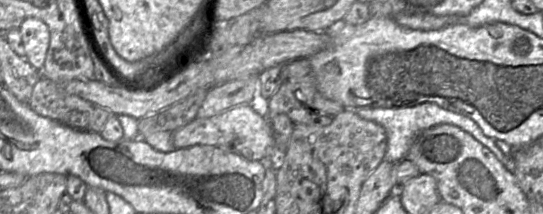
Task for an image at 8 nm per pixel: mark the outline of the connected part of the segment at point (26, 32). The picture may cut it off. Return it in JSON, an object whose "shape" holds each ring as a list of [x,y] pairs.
{"shape":[[[26,18],[19,27],[27,61],[41,72],[50,43],[47,25],[37,18]]]}

